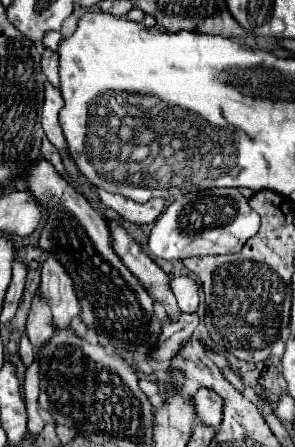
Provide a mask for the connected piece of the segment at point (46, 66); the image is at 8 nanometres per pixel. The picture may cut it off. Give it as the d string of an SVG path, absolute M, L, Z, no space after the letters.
M47 48L47 50L43 52L41 68L43 68L43 74L47 76L47 80L49 80L55 88L59 88L59 74L57 74L57 70L59 70L59 56L57 56L57 52L53 52L53 50Z

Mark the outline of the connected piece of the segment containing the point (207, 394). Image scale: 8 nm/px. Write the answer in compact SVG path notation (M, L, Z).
M199 388L193 394L193 406L195 406L195 414L199 416L199 420L207 426L217 428L221 424L221 416L223 416L223 400L219 396L215 396L215 392L207 390L207 388Z

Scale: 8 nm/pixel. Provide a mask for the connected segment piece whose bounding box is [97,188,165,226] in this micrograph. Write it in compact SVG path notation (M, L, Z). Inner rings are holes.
M97 188L99 192L99 198L101 202L107 206L107 208L113 208L123 220L129 220L133 224L151 224L159 218L159 214L163 212L165 208L165 200L163 198L155 198L155 200L149 200L147 204L139 204L131 198L123 198L123 196L117 196L117 194L111 194L103 188Z

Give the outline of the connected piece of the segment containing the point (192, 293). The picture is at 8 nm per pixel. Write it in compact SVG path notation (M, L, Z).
M177 276L171 282L171 290L175 292L177 306L181 312L193 314L199 306L199 288L191 276Z

